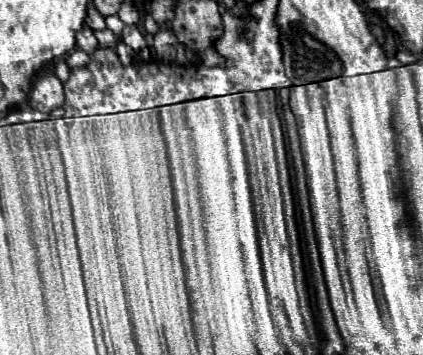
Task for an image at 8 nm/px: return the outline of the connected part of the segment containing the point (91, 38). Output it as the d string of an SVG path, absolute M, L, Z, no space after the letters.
M85 26L85 28L81 28L77 32L77 46L81 50L85 50L87 54L91 54L97 48L97 38L95 38L95 34L93 34L93 30L89 26Z

